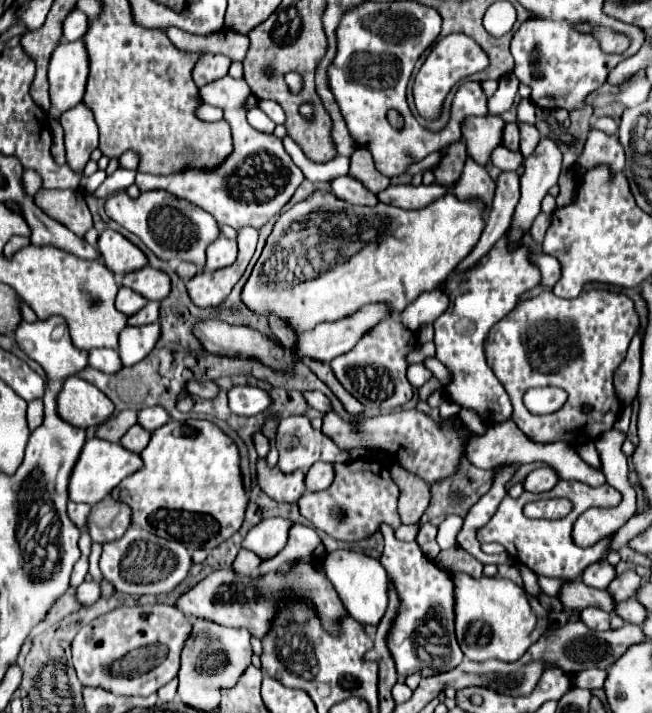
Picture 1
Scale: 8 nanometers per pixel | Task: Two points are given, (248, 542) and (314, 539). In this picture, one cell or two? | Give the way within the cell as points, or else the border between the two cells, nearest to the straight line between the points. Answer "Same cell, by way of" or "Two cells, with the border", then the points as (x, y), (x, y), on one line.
Two cells, with the border (262, 561), (275, 557), (279, 551), (286, 547), (290, 528), (294, 524)

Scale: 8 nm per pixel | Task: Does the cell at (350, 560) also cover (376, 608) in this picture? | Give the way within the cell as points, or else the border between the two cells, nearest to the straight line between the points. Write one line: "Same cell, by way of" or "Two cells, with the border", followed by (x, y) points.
Same cell, by way of (366, 586)

